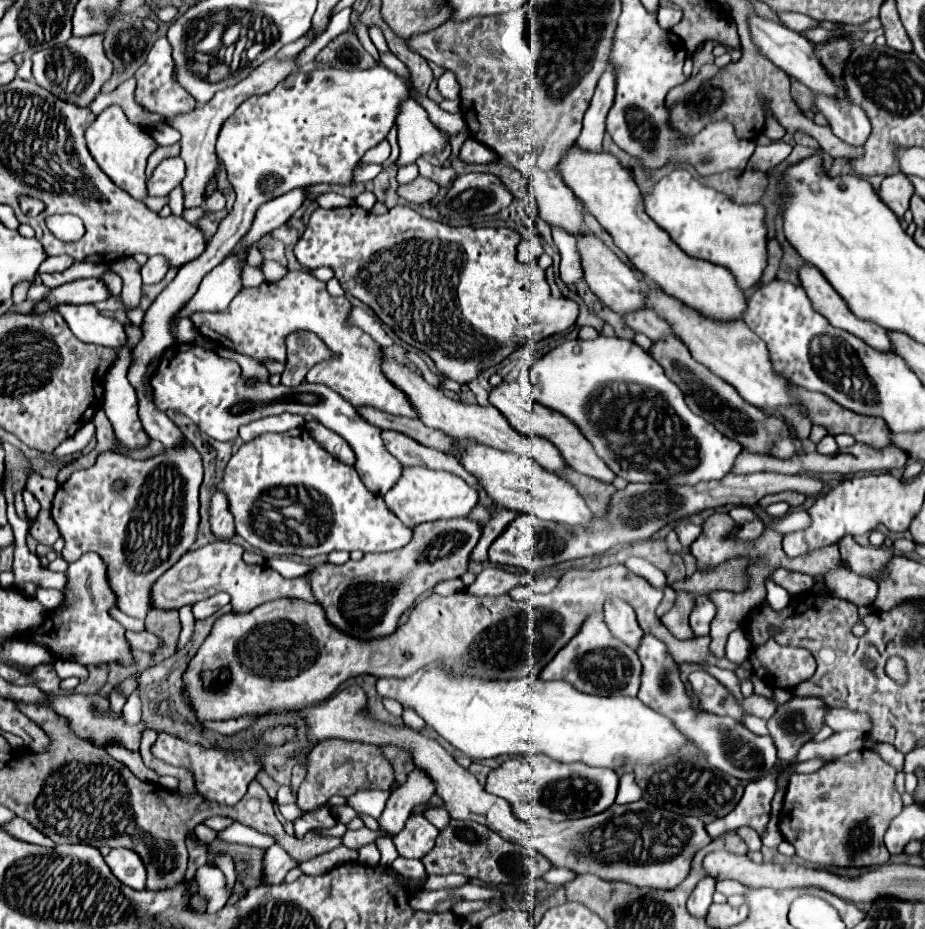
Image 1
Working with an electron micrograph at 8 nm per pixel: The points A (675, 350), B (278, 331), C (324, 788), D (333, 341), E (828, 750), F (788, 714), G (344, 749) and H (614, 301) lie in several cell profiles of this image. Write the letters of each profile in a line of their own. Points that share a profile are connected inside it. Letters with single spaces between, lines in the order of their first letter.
A
B D
C G
E
F
H

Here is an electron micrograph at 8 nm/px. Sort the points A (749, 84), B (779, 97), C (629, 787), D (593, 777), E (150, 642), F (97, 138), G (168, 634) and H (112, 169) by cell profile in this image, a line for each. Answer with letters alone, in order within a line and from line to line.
A B
C
D
E
F H
G

